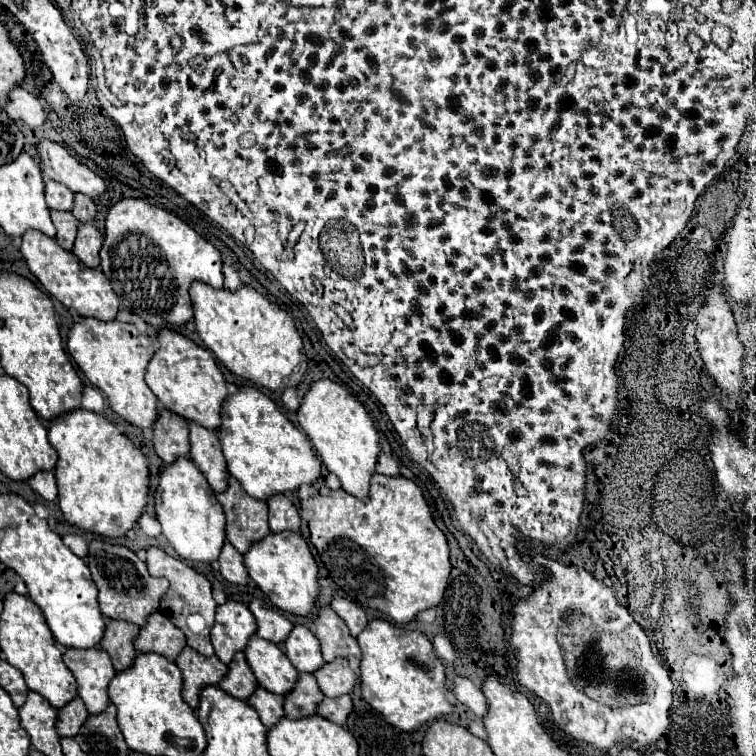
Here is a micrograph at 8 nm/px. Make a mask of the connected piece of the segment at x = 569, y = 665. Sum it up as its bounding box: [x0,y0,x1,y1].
[512,553,674,753]

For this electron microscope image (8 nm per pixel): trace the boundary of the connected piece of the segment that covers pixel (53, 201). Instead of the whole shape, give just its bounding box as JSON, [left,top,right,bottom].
[46,181,74,211]

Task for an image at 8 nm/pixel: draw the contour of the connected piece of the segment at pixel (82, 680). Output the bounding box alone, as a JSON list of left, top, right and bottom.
[64,647,114,715]

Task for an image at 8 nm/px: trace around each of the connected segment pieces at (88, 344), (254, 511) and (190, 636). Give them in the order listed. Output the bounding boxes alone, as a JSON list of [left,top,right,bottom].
[[66,317,158,427],[216,477,270,551],[146,547,216,657]]

